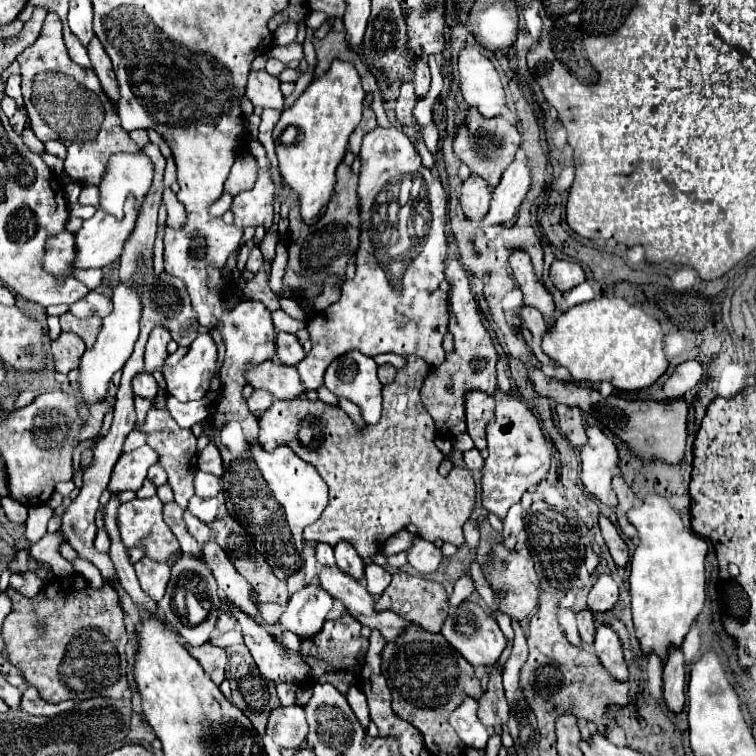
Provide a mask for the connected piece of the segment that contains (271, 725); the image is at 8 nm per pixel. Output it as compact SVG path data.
M279 706L271 710L265 734L279 746L287 750L299 750L307 736L307 720L301 706Z

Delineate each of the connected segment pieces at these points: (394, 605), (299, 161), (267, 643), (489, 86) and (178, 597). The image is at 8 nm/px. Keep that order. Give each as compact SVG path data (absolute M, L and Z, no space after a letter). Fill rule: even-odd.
M395 572L391 584L377 598L375 610L391 610L391 612L397 612L401 618L405 618L425 630L441 632L441 626L443 626L447 612L449 612L449 604L447 604L447 592L445 592L443 584L439 584L439 582L429 584L421 576L411 576L407 572Z
M335 60L327 72L313 78L313 82L295 100L295 104L283 112L281 120L273 130L279 172L283 176L283 182L289 184L293 192L297 192L301 218L305 224L317 222L313 218L317 218L323 212L331 198L335 186L335 170L345 156L351 132L361 122L363 96L365 92L361 88L361 80L355 66L351 62ZM287 126L299 128L299 138L293 146L285 146L279 140L281 132Z
M233 610L233 614L241 624L245 644L251 656L255 658L255 664L263 678L273 682L293 682L293 684L301 684L305 682L305 678L309 678L309 668L299 658L299 654L291 652L289 658L283 658L275 638L267 634L253 618L249 618L239 610Z
M473 44L461 48L459 88L469 106L475 106L485 118L495 118L505 106L505 90L495 66L479 50Z
M181 554L171 564L171 580L165 596L157 602L167 624L175 628L189 644L205 644L217 622L217 612L221 600L217 596L217 584L203 558L193 558L193 554Z

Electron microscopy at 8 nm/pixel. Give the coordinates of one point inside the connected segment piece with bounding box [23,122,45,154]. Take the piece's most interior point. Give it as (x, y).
(31, 140)

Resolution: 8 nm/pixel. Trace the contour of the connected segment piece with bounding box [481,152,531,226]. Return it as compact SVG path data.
M519 152L513 164L505 170L499 186L493 190L491 206L487 216L481 220L483 226L505 224L515 218L519 204L523 202L531 184L531 172L527 166L527 158Z

